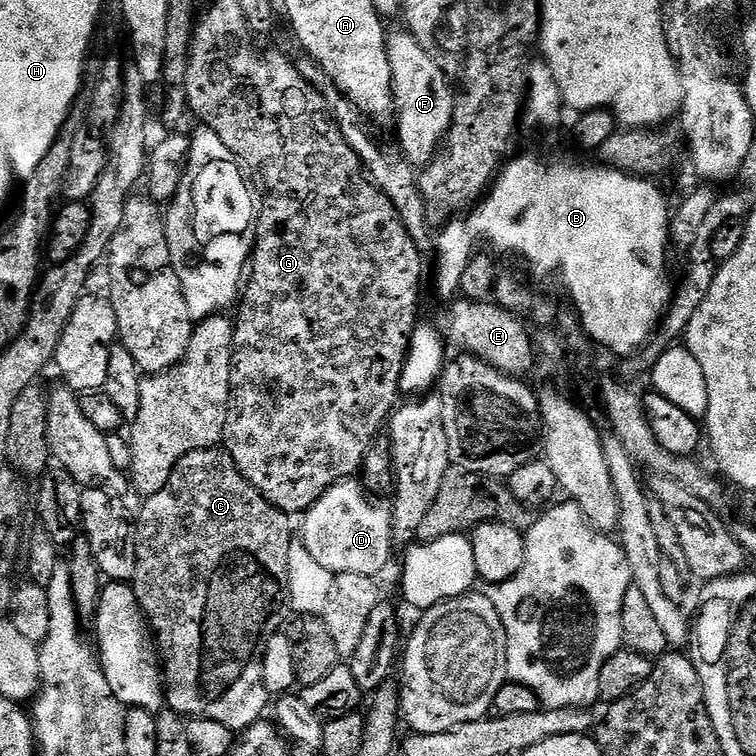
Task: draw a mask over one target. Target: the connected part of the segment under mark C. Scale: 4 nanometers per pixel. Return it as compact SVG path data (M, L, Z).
M217 446L214 448L203 448L197 452L186 454L186 458L182 458L176 463L176 468L172 472L172 477L168 479L168 484L164 490L159 490L158 494L147 497L143 501L144 509L140 512L140 520L138 516L138 544L142 549L142 576L144 580L144 592L142 588L142 607L146 613L147 619L150 621L151 631L154 633L155 639L158 641L159 647L162 649L162 664L166 669L166 704L173 713L179 714L184 718L199 718L202 720L213 720L214 722L222 722L222 726L231 728L233 730L247 730L261 719L260 716L264 712L264 707L268 704L270 693L264 687L264 655L266 654L266 646L268 639L277 635L281 631L280 628L284 624L284 611L289 611L290 608L290 589L288 583L290 582L290 566L292 565L292 557L294 555L294 547L292 548L292 524L289 513L283 512L281 508L276 508L263 496L255 486L244 477L240 472L240 467L237 466L236 460L231 454L231 451L225 450L223 447Z

